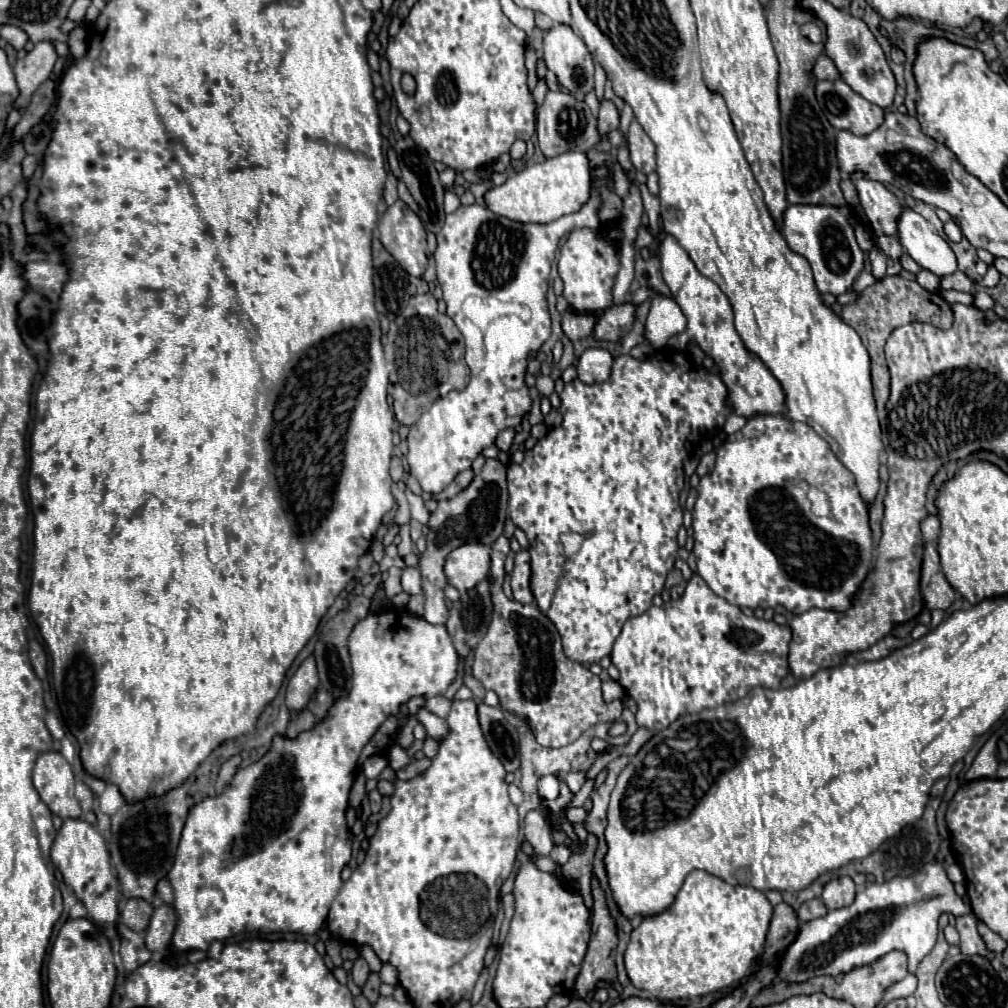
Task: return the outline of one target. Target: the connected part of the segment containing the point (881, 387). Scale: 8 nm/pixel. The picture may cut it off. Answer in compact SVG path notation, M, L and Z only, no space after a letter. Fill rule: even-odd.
M885 276L883 280L877 280L873 286L865 288L857 302L843 306L841 318L851 328L857 330L865 348L869 350L873 396L875 396L879 412L885 412L885 404L887 404L887 398L889 398L889 368L887 368L885 354L883 354L883 348L885 348L889 334L895 328L911 324L915 320L917 322L933 322L933 326L937 326L937 328L949 328L951 322L953 322L951 306L941 298L939 292L929 292L929 290L921 288L917 282L905 280L901 276Z

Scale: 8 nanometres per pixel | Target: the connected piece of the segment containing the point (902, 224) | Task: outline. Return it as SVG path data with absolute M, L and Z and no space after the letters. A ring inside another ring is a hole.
M903 208L897 220L897 236L909 256L925 270L947 276L957 270L957 260L947 240L931 230L929 222L911 208Z

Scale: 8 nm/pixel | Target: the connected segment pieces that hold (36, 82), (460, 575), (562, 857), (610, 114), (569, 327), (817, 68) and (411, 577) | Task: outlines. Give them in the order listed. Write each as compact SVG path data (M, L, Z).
M37 42L35 48L15 64L15 80L19 88L19 96L15 100L15 110L23 112L31 102L35 90L49 78L53 64L57 60L57 52L51 42Z
M463 544L455 548L445 562L445 576L451 586L459 592L471 590L489 575L489 546L485 544Z
M557 844L557 846L551 850L549 856L551 856L555 862L559 862L559 864L563 866L563 864L567 864L567 860L571 858L571 854L573 854L573 850L571 850L569 846L565 846L565 844Z
M603 100L601 108L599 108L599 116L597 116L597 130L599 130L599 134L607 136L609 126L611 126L611 130L619 128L619 112L617 112L617 108L611 102Z
M565 312L563 320L561 320L561 328L565 332L565 336L569 340L581 340L591 336L593 332L593 324L595 324L595 316L591 314L577 314L577 312Z
M821 54L821 56L817 58L815 66L813 66L813 76L815 76L817 80L823 80L823 78L835 80L835 78L839 78L839 72L837 72L835 64L833 64L825 54Z
M405 568L403 570L403 576L401 576L401 586L407 594L421 594L423 588L421 588L421 574L417 568Z

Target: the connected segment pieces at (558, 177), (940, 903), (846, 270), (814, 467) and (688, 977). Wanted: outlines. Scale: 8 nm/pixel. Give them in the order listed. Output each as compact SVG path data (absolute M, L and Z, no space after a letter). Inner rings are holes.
M565 152L553 158L545 158L541 164L529 164L523 170L511 174L501 186L493 186L485 192L485 204L491 212L517 220L517 222L553 222L563 214L579 210L591 190L591 166L583 152Z
M943 840L935 860L929 862L925 868L917 870L915 874L905 876L905 878L895 876L883 884L867 884L863 890L857 892L857 898L851 906L839 908L839 910L829 910L825 916L815 918L811 922L801 922L795 942L789 944L787 950L783 952L783 956L779 958L777 978L783 982L789 982L789 984L801 984L815 976L839 976L839 974L847 974L855 968L869 966L893 950L905 952L907 960L909 960L909 972L915 972L919 962L933 950L933 946L937 942L939 916L943 912L953 914L953 916L971 912L969 906L957 896L953 882L947 878L947 872L943 866L947 854L951 854L951 842Z
M791 204L783 214L781 232L789 248L805 256L813 268L815 284L821 294L843 294L855 278L861 274L865 258L853 232L851 210L847 206L813 206L813 204Z
M753 416L745 424L745 428L731 434L727 438L727 442L717 450L715 468L713 468L711 474L701 478L697 492L699 492L697 504L695 504L695 510L692 511L692 529L694 532L693 538L695 538L695 548L693 548L692 553L697 558L699 576L707 582L707 586L717 596L721 596L727 602L731 602L735 606L741 606L741 608L747 606L747 608L763 608L765 610L765 608L785 606L793 614L803 614L811 608L847 612L853 606L853 598L861 592L861 586L863 586L865 578L869 576L869 568L873 564L871 562L873 540L871 540L871 530L869 530L869 510L867 510L865 502L861 500L861 496L857 492L853 474L835 458L835 454L831 454L831 448L827 446L827 442L823 438L819 438L819 434L815 434L815 430L811 430L811 426L807 426L803 422L791 422L785 416ZM807 488L819 488L827 494L829 506L831 506L831 516L829 518L819 518L805 506Z
M693 870L685 878L671 908L655 918L643 918L641 924L631 932L631 940L625 952L629 980L635 988L647 990L657 1000L699 998L729 988L751 972L751 964L765 946L771 916L773 906L763 892L749 886L731 886L703 870Z

